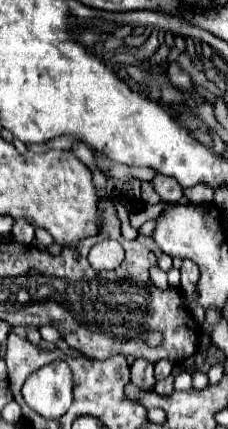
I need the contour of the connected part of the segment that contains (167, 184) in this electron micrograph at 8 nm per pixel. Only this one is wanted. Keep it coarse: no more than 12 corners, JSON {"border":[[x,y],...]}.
{"border":[[156,175],[154,191],[166,203],[176,203],[184,197],[176,179]]}

